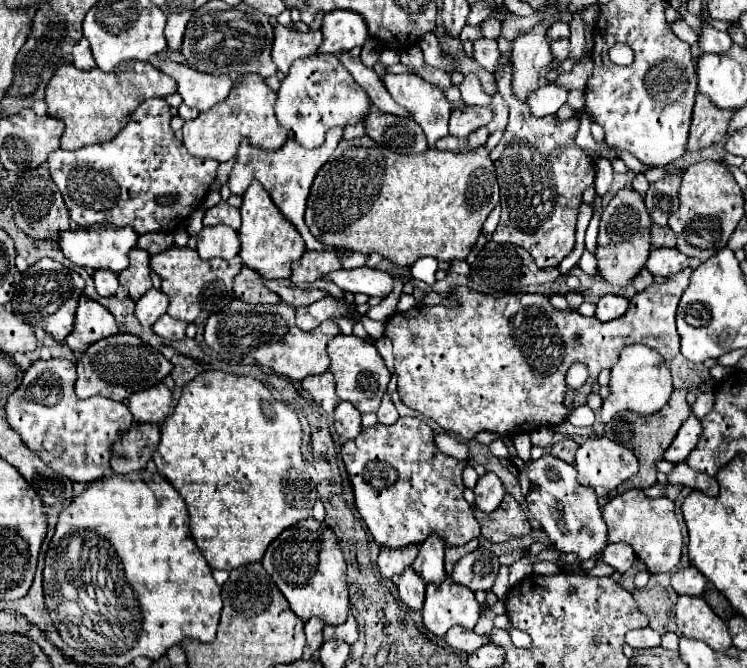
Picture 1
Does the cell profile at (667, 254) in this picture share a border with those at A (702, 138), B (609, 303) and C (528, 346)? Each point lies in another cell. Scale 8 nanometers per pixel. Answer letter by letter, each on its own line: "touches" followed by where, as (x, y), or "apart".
A: apart
B: apart
C: touches (679, 272)

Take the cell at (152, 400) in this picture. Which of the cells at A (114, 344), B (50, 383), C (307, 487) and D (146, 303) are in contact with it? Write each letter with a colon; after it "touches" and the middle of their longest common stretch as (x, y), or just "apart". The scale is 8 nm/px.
A: touches (145, 389)
B: touches (131, 414)
C: touches (170, 413)
D: apart

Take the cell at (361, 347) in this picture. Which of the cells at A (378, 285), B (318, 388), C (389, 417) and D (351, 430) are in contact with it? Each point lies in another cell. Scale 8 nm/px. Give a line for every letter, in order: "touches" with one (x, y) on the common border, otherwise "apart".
A: apart
B: touches (334, 384)
C: touches (380, 403)
D: touches (352, 404)

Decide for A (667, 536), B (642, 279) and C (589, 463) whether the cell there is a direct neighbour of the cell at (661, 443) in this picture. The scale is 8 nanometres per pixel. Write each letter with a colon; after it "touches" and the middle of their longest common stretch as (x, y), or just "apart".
A: touches (626, 491)
B: apart
C: touches (625, 446)

